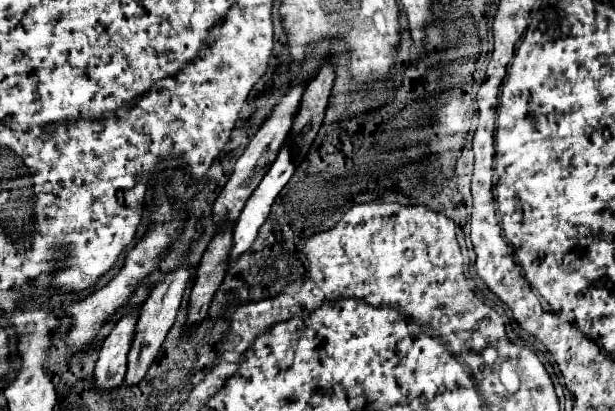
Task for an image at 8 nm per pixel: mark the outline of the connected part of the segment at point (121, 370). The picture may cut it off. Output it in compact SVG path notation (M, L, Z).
M139 307L123 315L115 323L109 337L103 341L103 347L99 351L99 361L95 365L95 383L99 385L99 389L117 387L125 379L127 353L135 337L137 319L139 319Z

